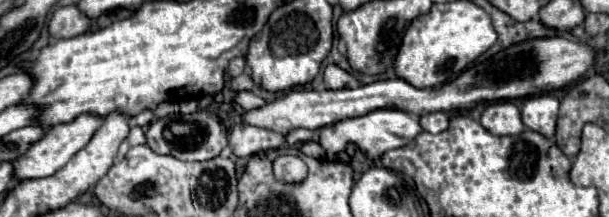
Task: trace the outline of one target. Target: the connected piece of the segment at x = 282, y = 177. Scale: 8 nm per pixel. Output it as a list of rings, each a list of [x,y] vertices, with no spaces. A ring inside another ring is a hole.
[[[278,156],[274,160],[274,176],[278,178],[278,182],[302,182],[302,178],[306,178],[308,168],[306,164],[298,158],[298,156]]]

